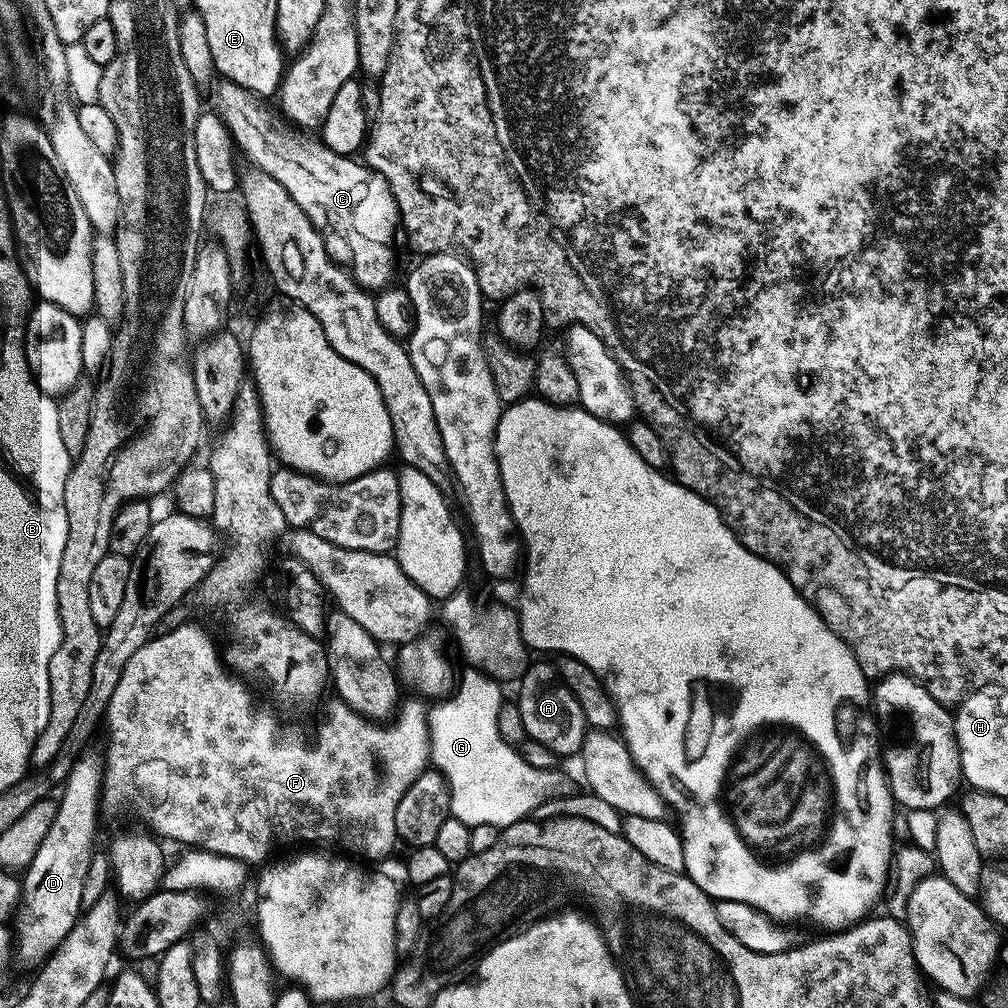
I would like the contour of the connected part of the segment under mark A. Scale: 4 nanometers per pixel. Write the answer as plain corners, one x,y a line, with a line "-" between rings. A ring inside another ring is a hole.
532,662
524,676
519,679
518,687
520,687
520,724
524,727
523,735
534,742
540,742
546,750
550,750
557,758
575,757
583,746
583,738
589,727
582,714
582,706
578,706
572,691
563,682
558,682
557,669
553,665
551,668
548,664

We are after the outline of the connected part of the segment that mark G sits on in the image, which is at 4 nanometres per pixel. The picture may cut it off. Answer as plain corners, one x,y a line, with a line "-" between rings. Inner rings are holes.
479,667
465,668
451,695
427,709
430,760
447,780
450,792
456,793
456,811
450,814
451,819
469,826
489,824
507,830
539,804
573,795
574,788
560,770
530,766
504,741
496,721
501,685

